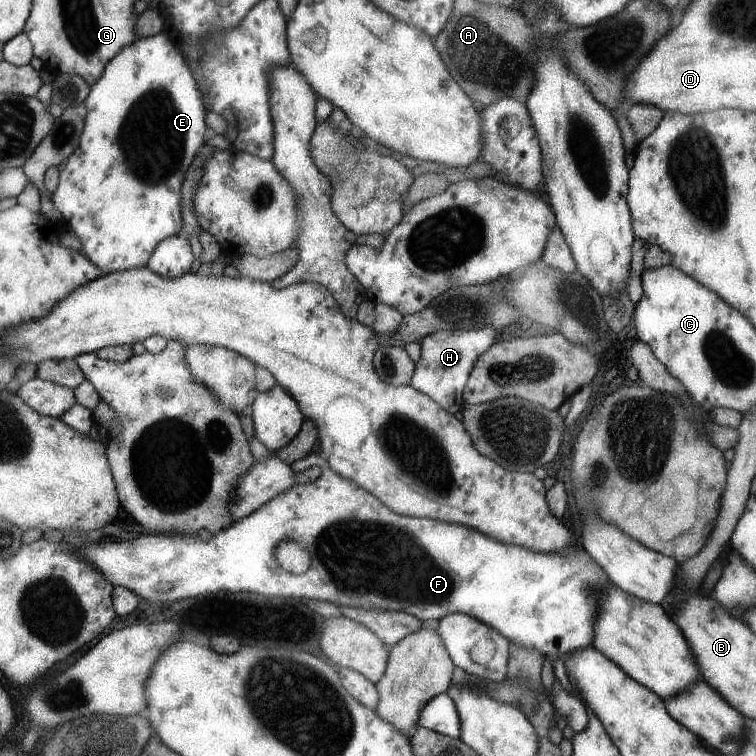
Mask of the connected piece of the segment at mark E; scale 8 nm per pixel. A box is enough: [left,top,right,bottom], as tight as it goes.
[51,30,206,273]

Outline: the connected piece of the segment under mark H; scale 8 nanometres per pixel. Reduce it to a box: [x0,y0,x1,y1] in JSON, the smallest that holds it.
[411,326,496,414]

